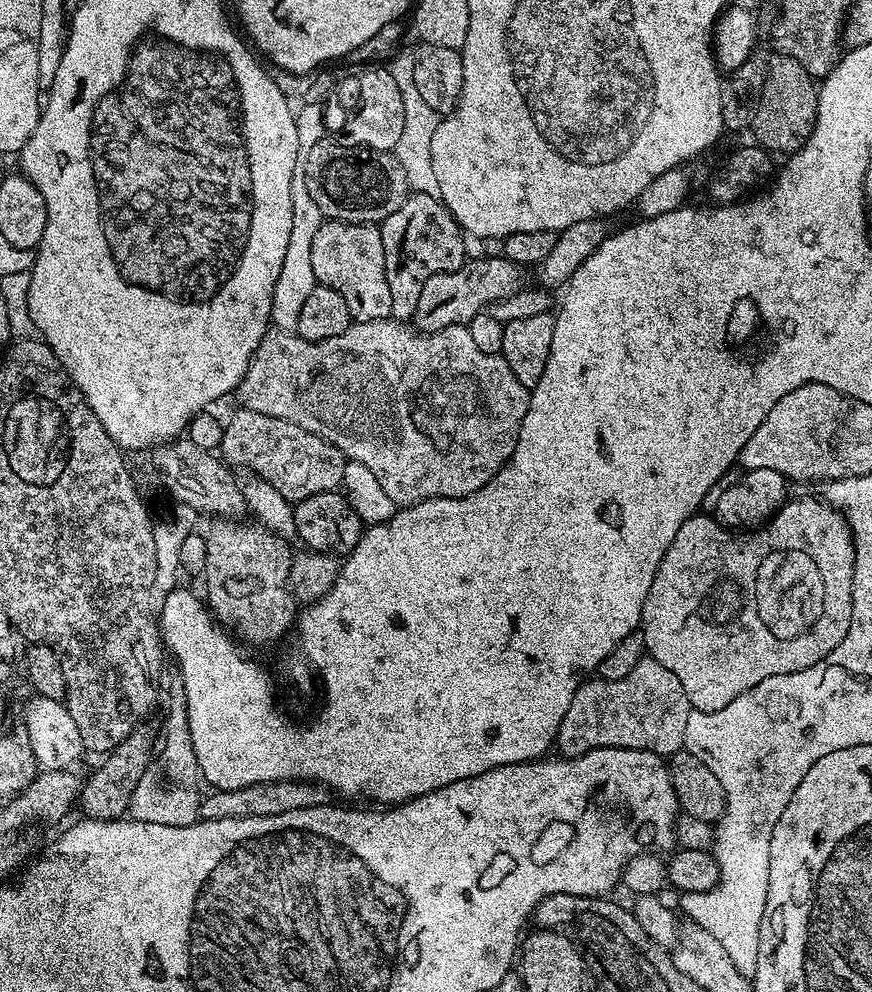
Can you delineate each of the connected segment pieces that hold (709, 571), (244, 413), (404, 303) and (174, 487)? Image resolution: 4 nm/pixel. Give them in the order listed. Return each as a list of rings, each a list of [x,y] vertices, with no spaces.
[[[804,496],[801,500],[789,499],[767,524],[752,531],[726,528],[711,515],[704,515],[697,514],[682,522],[678,534],[674,534],[674,542],[670,542],[670,550],[666,550],[654,574],[654,582],[650,582],[650,594],[646,594],[646,602],[642,606],[639,631],[644,633],[645,653],[651,659],[662,662],[662,666],[666,666],[666,670],[670,670],[670,674],[674,674],[678,682],[682,682],[682,690],[686,690],[688,703],[693,709],[698,712],[713,712],[722,710],[722,706],[730,706],[730,702],[734,702],[738,694],[758,686],[758,682],[766,682],[766,678],[774,678],[778,674],[794,674],[822,662],[839,646],[842,638],[846,638],[852,621],[854,546],[845,513],[833,508],[823,499],[815,500],[812,496]]]
[[[249,408],[236,410],[224,424],[224,437],[218,449],[219,455],[237,469],[249,468],[253,476],[260,476],[282,498],[298,501],[310,498],[310,494],[337,491],[343,485],[343,468],[346,457],[330,442],[270,414],[258,414]]]
[[[412,192],[408,199],[402,202],[402,206],[394,210],[394,214],[379,221],[378,227],[382,234],[382,250],[386,250],[386,282],[390,282],[391,319],[408,322],[412,320],[414,310],[418,310],[418,297],[422,295],[422,286],[426,286],[426,278],[434,278],[434,274],[458,270],[458,266],[464,264],[465,233],[439,196],[421,192]]]
[[[177,438],[159,445],[152,454],[152,464],[156,467],[161,482],[168,487],[169,494],[177,500],[175,502],[177,505],[191,508],[196,514],[205,512],[208,518],[240,518],[249,511],[240,484],[232,481],[233,469],[215,451],[207,452],[202,450],[202,446],[194,446],[194,442],[190,442],[186,438]]]

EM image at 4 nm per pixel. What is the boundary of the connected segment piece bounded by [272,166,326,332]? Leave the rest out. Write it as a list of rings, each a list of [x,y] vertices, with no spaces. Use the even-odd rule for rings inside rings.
[[[297,166],[290,186],[290,206],[292,207],[292,225],[290,226],[290,246],[286,246],[286,258],[282,262],[282,274],[278,274],[278,282],[274,286],[272,299],[272,324],[279,331],[295,332],[302,306],[306,302],[310,290],[317,286],[314,278],[314,266],[310,262],[310,246],[314,242],[314,234],[324,225],[326,217],[310,198],[310,190],[306,190],[306,174],[303,167]]]

